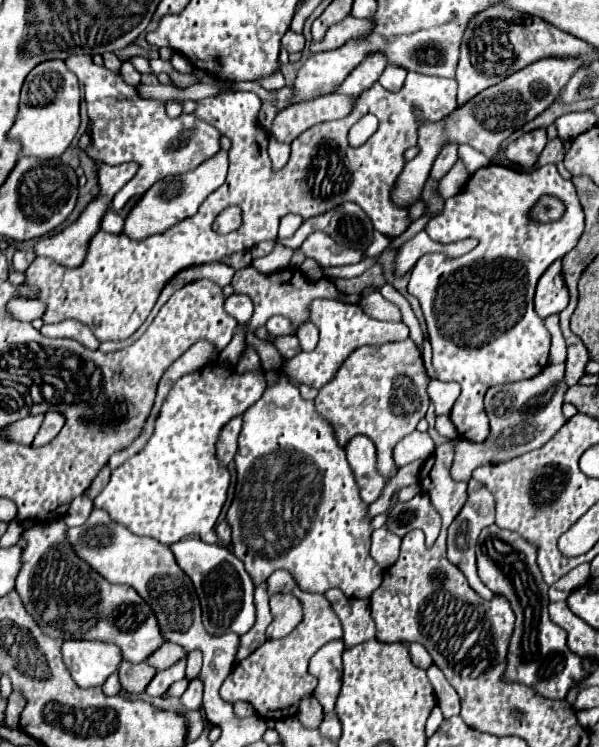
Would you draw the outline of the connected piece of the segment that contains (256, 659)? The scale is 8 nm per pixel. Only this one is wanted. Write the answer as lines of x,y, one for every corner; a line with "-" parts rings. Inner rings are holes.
274,572
268,578
268,594
272,592
292,592
304,604
304,620
290,632
284,640
266,640
258,650
254,650
246,660
242,660
236,670
230,672
228,680
224,680
220,688
220,696
228,702
244,700
254,706
258,716
264,720
280,720
294,716
298,712
298,702
302,696
312,694
316,688
316,678
308,672
308,662
317,650
325,643
342,637
341,623
324,598
324,594
304,592
296,586
296,580
290,572

